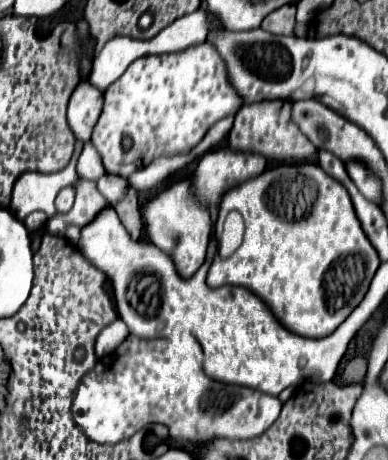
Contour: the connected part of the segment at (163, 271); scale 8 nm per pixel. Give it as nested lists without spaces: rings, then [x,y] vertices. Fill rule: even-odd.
[[[106,205],[106,209],[102,209],[96,219],[92,219],[88,225],[82,227],[78,249],[92,265],[100,267],[100,271],[104,271],[112,281],[118,315],[128,325],[132,335],[140,339],[162,338],[172,343],[180,341],[184,345],[192,343],[196,349],[200,347],[203,357],[202,369],[210,379],[260,389],[262,393],[268,393],[268,395],[280,395],[286,387],[300,387],[306,381],[328,382],[318,377],[304,379],[304,369],[300,369],[300,361],[304,361],[304,349],[308,349],[308,339],[286,331],[254,293],[250,293],[244,287],[232,287],[232,285],[210,289],[204,283],[204,270],[209,269],[217,251],[215,237],[210,239],[206,260],[198,273],[190,279],[180,279],[170,255],[166,255],[160,249],[146,249],[146,243],[142,241],[132,241],[128,231],[124,231],[124,225],[116,209],[112,205]]]

